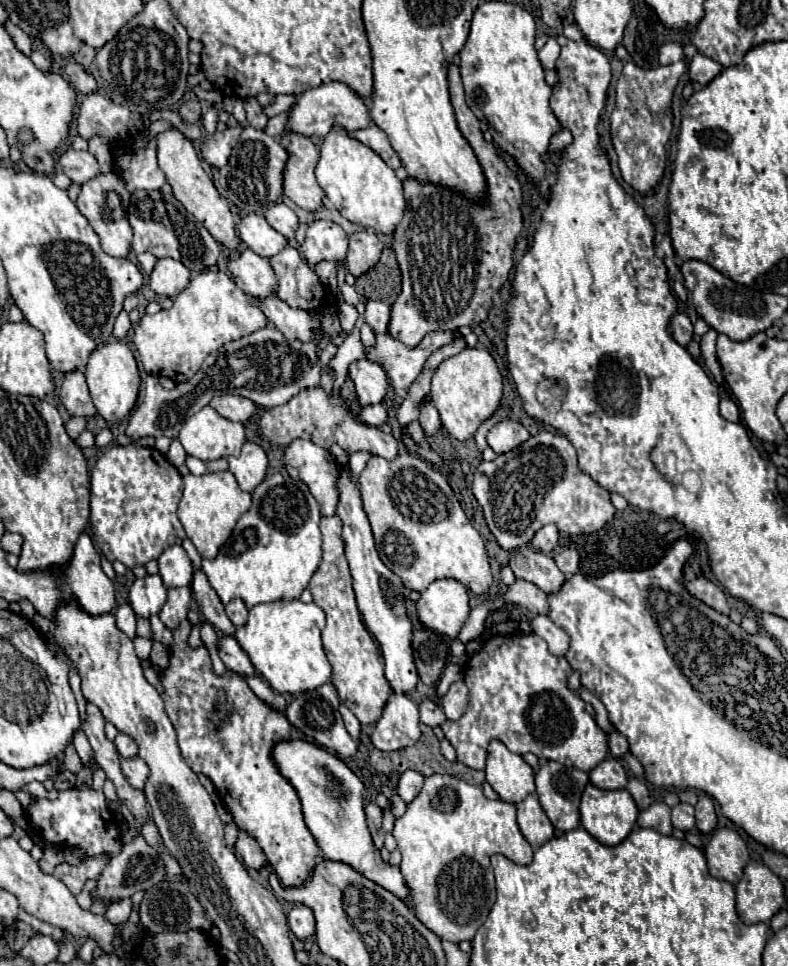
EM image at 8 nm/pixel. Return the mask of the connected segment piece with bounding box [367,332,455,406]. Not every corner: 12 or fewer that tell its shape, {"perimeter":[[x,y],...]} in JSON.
{"perimeter":[[387,332],[377,334],[367,360],[383,364],[391,400],[403,402],[407,388],[453,332],[431,332],[409,350]]}

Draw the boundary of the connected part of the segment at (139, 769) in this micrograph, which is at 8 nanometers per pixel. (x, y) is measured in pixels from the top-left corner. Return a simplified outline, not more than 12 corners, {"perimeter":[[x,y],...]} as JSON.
{"perimeter":[[121,756],[129,784],[143,788],[149,768],[139,756]]}

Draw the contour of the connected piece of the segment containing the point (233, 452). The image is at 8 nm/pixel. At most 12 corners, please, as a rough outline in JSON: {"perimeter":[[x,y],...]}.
{"perimeter":[[205,406],[183,424],[177,440],[207,462],[237,456],[241,422]]}

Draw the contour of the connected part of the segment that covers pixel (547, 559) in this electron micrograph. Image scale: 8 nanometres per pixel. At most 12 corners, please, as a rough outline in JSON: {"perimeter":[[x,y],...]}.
{"perimeter":[[519,548],[509,566],[521,580],[547,594],[567,576],[555,560],[535,548]]}

